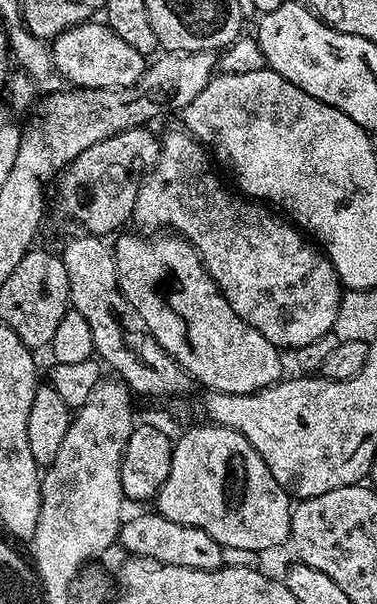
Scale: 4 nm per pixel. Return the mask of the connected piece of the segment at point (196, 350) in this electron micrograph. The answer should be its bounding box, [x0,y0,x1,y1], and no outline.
[112,232,282,394]

